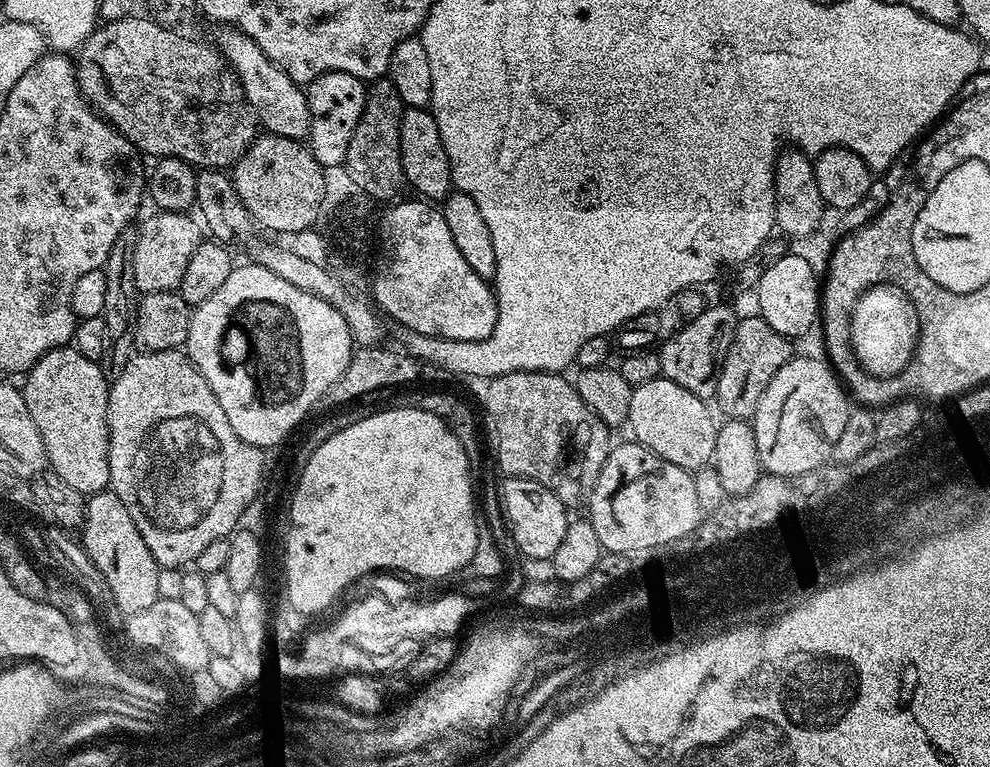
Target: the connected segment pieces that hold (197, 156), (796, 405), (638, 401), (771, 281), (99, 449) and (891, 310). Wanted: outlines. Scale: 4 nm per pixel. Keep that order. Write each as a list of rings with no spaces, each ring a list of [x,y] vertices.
[[[127,14],[120,20],[107,22],[84,41],[78,52],[80,60],[75,61],[76,84],[80,93],[145,157],[173,156],[197,170],[231,169],[258,135],[258,121],[244,99],[244,91],[235,72],[213,45],[211,48],[200,40],[179,36],[179,31],[163,28],[144,16]]]
[[[799,356],[788,360],[786,366],[782,366],[782,370],[770,378],[770,386],[766,386],[766,394],[762,394],[756,415],[750,420],[760,455],[760,467],[765,473],[794,476],[823,469],[824,459],[827,461],[831,457],[834,443],[833,437],[828,437],[824,428],[830,427],[832,420],[833,425],[844,424],[850,411],[849,393],[835,371],[823,359],[811,360],[808,356]]]
[[[657,378],[633,387],[626,424],[636,435],[635,443],[658,454],[658,458],[666,458],[674,466],[697,470],[713,463],[718,420],[712,417],[708,407],[705,401],[690,394],[690,390],[682,390],[678,382]]]
[[[793,254],[780,256],[772,265],[768,264],[763,269],[760,280],[757,281],[754,289],[756,300],[760,303],[758,308],[759,315],[764,317],[764,321],[768,323],[774,330],[778,330],[789,338],[797,338],[803,332],[808,332],[812,328],[812,323],[817,323],[818,317],[822,312],[822,284],[818,279],[818,275],[810,268],[809,263],[805,259]]]
[[[65,346],[50,350],[33,368],[28,369],[23,377],[22,391],[26,410],[30,410],[30,418],[34,418],[34,426],[38,426],[38,434],[42,434],[42,446],[48,455],[47,467],[74,486],[85,498],[95,492],[103,492],[100,484],[106,488],[112,483],[110,478],[110,462],[108,461],[108,389],[110,383],[103,376],[101,365],[90,358],[82,358],[75,346]]]
[[[876,285],[860,296],[851,318],[852,348],[861,364],[876,376],[896,376],[912,360],[920,323],[907,296],[892,285]]]

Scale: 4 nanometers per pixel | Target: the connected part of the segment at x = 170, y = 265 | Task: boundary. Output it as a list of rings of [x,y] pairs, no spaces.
[[[153,211],[153,216],[148,216],[144,221],[139,221],[140,229],[136,232],[136,241],[130,247],[130,257],[133,270],[133,281],[136,284],[136,292],[175,292],[182,282],[182,274],[190,262],[190,254],[199,246],[202,232],[196,229],[196,224],[191,220],[191,215],[183,212]]]

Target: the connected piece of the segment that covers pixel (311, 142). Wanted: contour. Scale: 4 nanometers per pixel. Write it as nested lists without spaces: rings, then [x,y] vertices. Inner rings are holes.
[[[327,72],[306,85],[310,110],[310,130],[306,144],[312,149],[313,158],[324,169],[339,169],[343,165],[346,150],[350,150],[350,138],[354,138],[354,126],[358,126],[358,118],[362,118],[367,93],[365,81],[345,72]]]

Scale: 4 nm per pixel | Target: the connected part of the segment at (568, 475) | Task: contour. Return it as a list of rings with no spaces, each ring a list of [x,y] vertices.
[[[511,372],[510,374],[502,374],[501,376],[493,376],[487,381],[488,389],[484,392],[484,416],[482,412],[482,428],[486,433],[486,444],[492,447],[492,452],[496,455],[496,464],[504,471],[505,477],[521,476],[527,480],[538,482],[542,486],[546,486],[546,490],[550,490],[557,496],[565,506],[575,510],[576,507],[583,505],[591,496],[594,490],[594,482],[598,482],[598,474],[602,470],[602,466],[606,462],[610,451],[610,443],[608,444],[609,425],[600,423],[600,420],[589,410],[582,398],[576,392],[576,385],[571,379],[567,380],[567,375],[557,374],[554,372]]]

